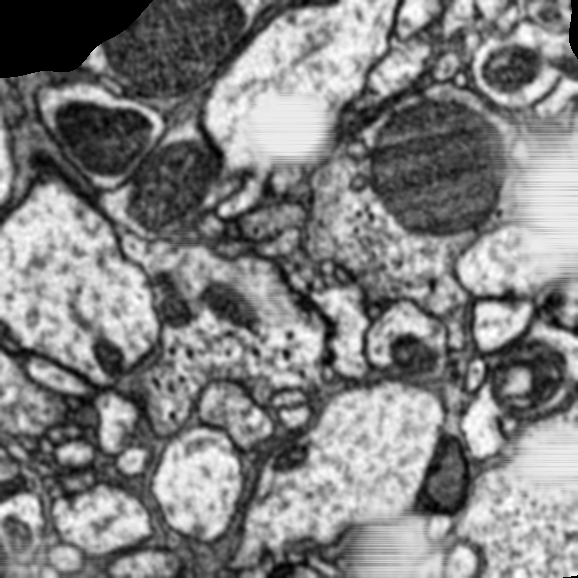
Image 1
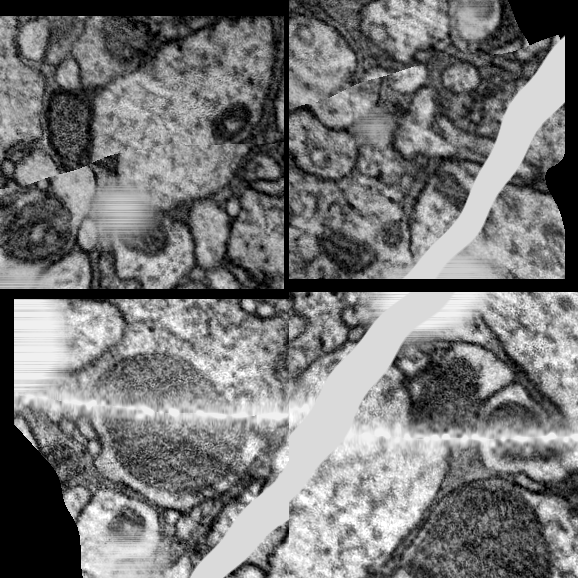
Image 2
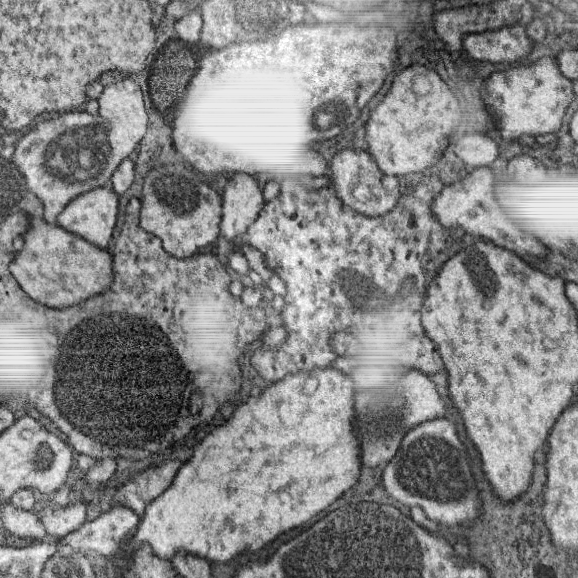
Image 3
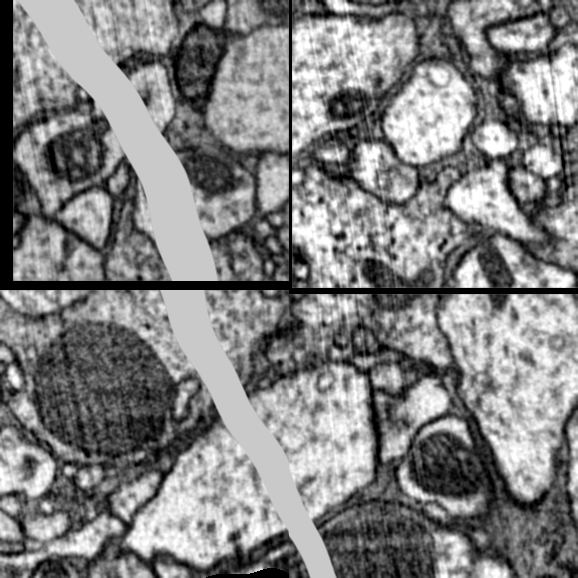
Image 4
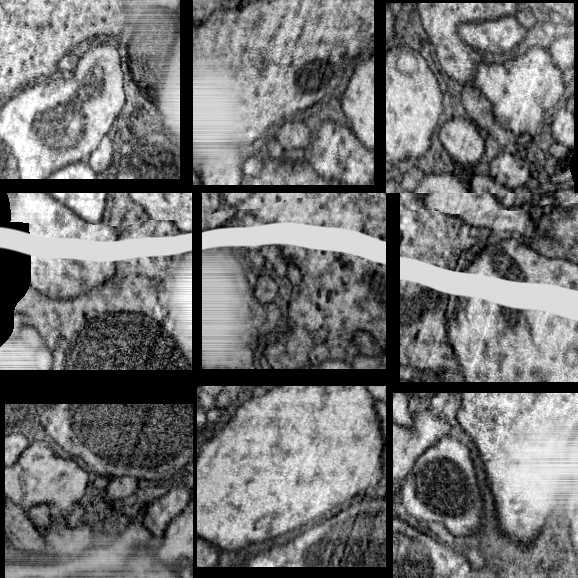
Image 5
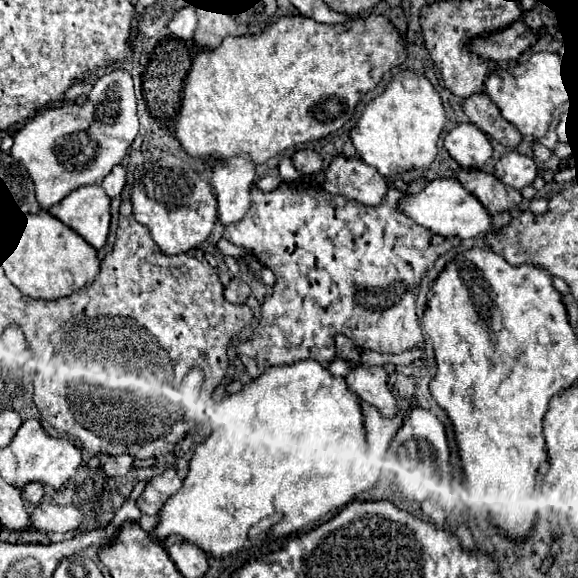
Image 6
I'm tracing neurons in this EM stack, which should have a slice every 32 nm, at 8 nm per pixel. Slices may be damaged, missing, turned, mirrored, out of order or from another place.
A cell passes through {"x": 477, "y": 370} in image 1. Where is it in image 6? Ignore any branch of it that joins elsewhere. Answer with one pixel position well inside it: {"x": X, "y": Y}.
{"x": 114, "y": 184}

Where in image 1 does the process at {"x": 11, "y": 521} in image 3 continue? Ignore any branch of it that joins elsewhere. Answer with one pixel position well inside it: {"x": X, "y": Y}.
{"x": 488, "y": 2}

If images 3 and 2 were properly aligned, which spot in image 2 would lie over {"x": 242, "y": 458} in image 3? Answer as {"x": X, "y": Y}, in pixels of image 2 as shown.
{"x": 336, "y": 477}

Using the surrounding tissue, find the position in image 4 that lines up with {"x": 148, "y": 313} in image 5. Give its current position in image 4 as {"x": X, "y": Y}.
{"x": 123, "y": 326}

